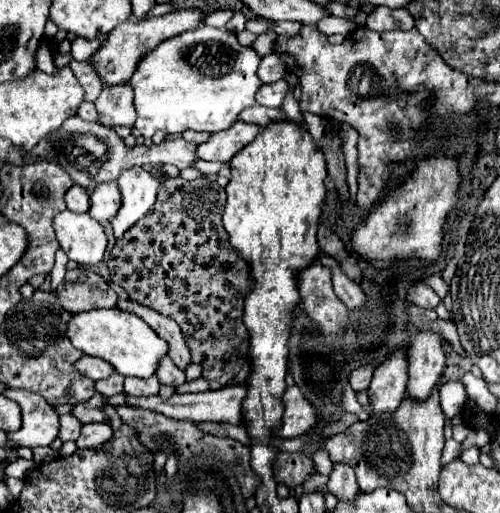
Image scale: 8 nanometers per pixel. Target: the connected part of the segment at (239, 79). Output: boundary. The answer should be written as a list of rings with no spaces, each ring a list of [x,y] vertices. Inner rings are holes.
[[[200,25],[198,29],[186,31],[178,37],[162,41],[154,51],[150,51],[136,67],[136,73],[132,75],[130,83],[134,87],[134,107],[138,111],[138,119],[134,127],[140,131],[144,139],[152,139],[158,131],[168,131],[170,135],[184,133],[186,129],[192,131],[206,131],[216,133],[228,129],[234,121],[238,121],[238,115],[256,105],[256,93],[260,85],[264,85],[258,77],[258,65],[262,57],[252,49],[244,47],[236,41],[236,35],[228,29],[214,29]],[[196,47],[204,47],[204,55],[198,59],[192,59],[192,51]]]

